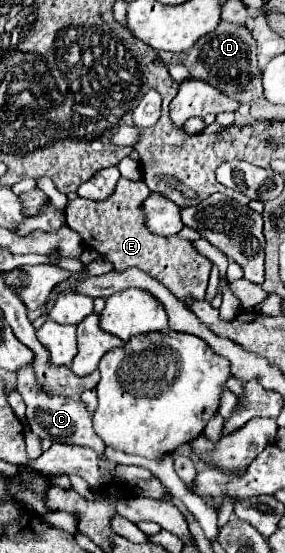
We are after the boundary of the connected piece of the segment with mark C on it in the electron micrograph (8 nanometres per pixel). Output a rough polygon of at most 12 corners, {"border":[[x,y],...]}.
{"border":[[32,366],[16,372],[26,420],[38,438],[92,448],[104,442],[84,402],[50,398]]}

